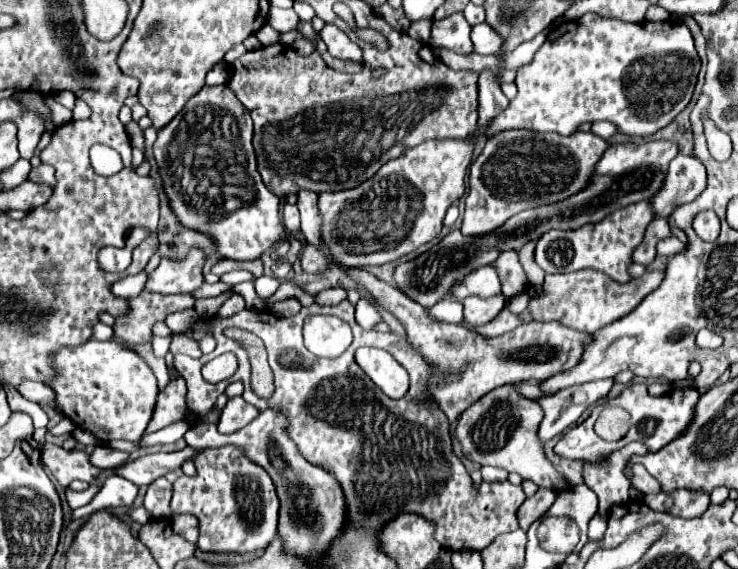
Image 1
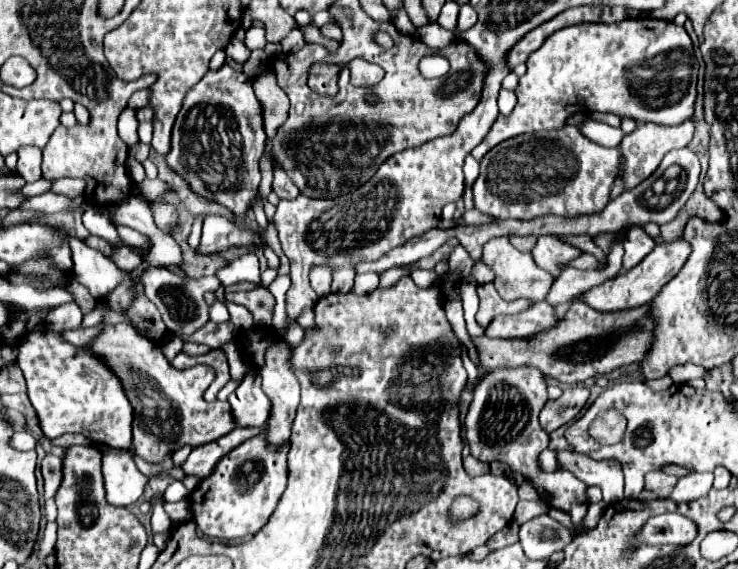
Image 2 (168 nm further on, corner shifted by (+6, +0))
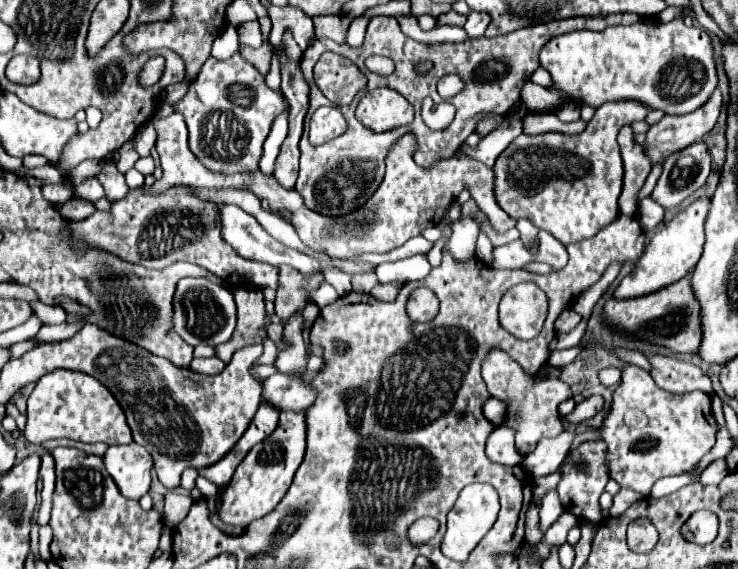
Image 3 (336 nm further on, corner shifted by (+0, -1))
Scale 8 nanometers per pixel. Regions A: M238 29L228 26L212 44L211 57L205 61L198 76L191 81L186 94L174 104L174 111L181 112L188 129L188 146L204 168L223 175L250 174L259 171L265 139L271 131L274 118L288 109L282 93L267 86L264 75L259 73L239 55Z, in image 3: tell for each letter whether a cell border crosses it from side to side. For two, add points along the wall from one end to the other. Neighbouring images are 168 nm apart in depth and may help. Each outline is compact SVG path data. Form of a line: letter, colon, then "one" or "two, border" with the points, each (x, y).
A: two, border (238, 51), (235, 51), (227, 59), (211, 57)

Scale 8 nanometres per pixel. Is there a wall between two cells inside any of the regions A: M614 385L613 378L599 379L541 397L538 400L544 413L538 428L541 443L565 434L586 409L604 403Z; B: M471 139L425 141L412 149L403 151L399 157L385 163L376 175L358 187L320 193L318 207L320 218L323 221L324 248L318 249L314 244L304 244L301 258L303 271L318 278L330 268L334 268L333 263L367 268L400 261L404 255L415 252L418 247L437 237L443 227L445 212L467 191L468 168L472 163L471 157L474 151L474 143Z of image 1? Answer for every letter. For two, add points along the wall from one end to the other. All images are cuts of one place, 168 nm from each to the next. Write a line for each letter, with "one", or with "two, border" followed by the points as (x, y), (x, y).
A: one
B: one

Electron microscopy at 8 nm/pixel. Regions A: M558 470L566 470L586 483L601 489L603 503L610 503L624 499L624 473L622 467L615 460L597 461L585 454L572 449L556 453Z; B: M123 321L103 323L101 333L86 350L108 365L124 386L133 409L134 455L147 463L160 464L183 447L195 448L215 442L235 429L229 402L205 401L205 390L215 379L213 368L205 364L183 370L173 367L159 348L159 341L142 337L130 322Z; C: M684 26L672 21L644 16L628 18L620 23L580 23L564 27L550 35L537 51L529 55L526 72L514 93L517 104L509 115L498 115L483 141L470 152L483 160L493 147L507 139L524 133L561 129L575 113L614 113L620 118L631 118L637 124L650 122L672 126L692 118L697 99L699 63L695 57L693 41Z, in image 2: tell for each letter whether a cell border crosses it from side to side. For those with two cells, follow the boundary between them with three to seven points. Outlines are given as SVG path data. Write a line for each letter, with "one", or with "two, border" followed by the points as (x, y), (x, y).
A: one
B: one
C: one

